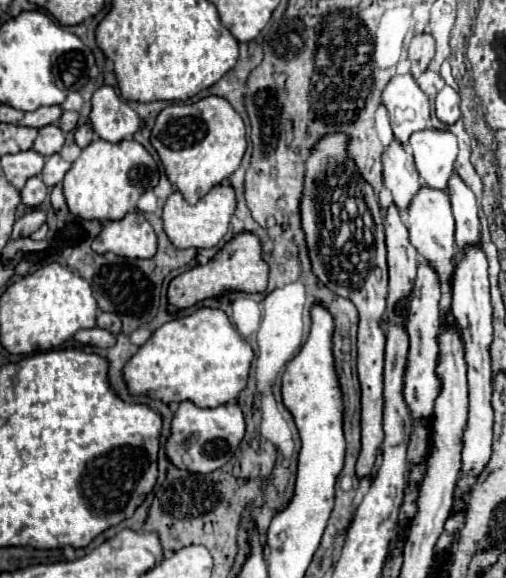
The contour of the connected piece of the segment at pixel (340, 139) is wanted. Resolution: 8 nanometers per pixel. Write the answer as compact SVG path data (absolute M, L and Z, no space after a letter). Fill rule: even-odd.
M335 132L323 136L313 148L305 162L305 184L301 196L301 226L307 240L307 250L311 258L313 274L331 288L337 296L349 298L359 310L359 332L357 332L357 370L361 382L361 454L357 460L357 478L371 476L375 470L377 452L383 442L383 352L385 352L385 332L381 320L385 316L385 298L387 298L387 250L385 250L385 232L383 232L383 212L371 184L361 178L359 168L353 164L353 158L347 154L349 136Z

